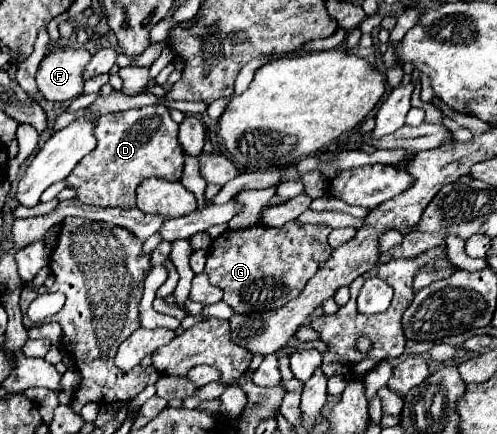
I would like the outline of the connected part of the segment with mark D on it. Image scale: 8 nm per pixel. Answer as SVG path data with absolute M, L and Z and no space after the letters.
M151 105L141 109L129 109L121 113L109 113L103 115L95 125L95 137L97 147L85 155L77 167L67 177L69 187L77 191L77 199L87 205L97 207L123 207L131 209L135 207L135 189L137 185L147 177L161 177L169 181L179 181L183 175L183 147L177 141L177 123L171 119L169 109L165 105Z

